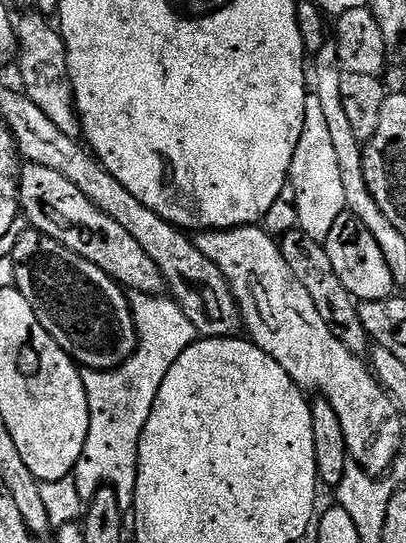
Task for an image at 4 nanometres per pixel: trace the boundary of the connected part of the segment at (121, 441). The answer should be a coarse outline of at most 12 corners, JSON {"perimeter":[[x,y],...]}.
{"perimeter":[[134,293],[137,350],[81,379],[89,431],[71,477],[134,509],[139,440],[199,335],[169,296]]}

